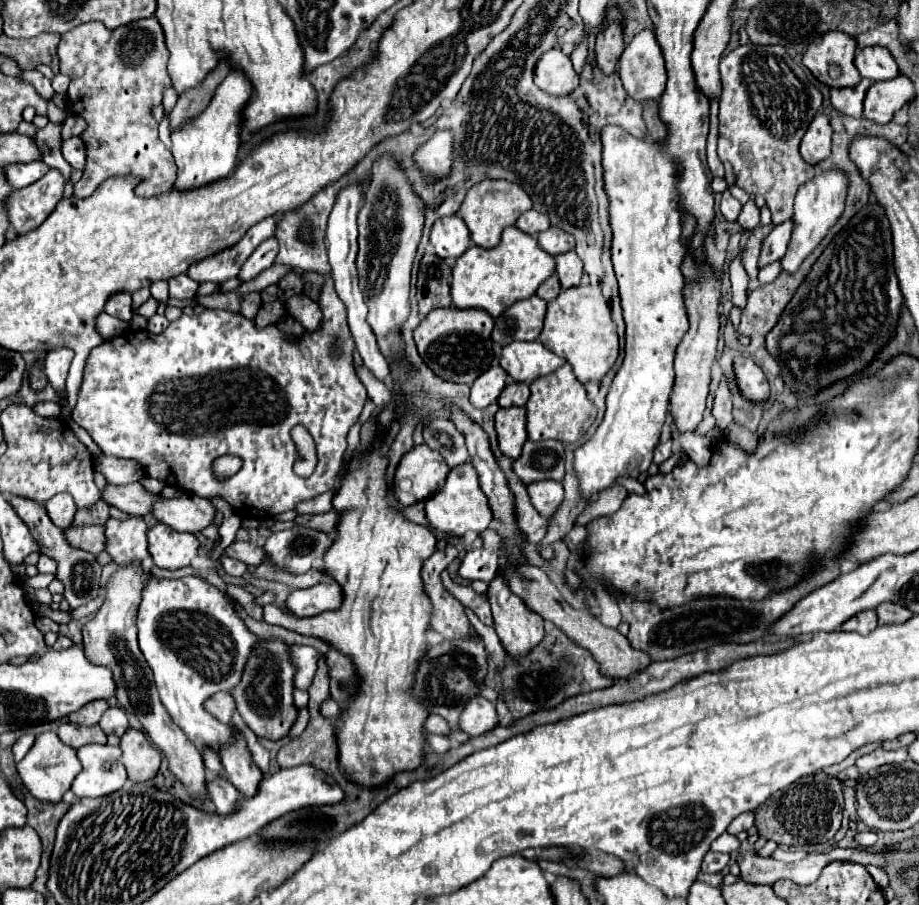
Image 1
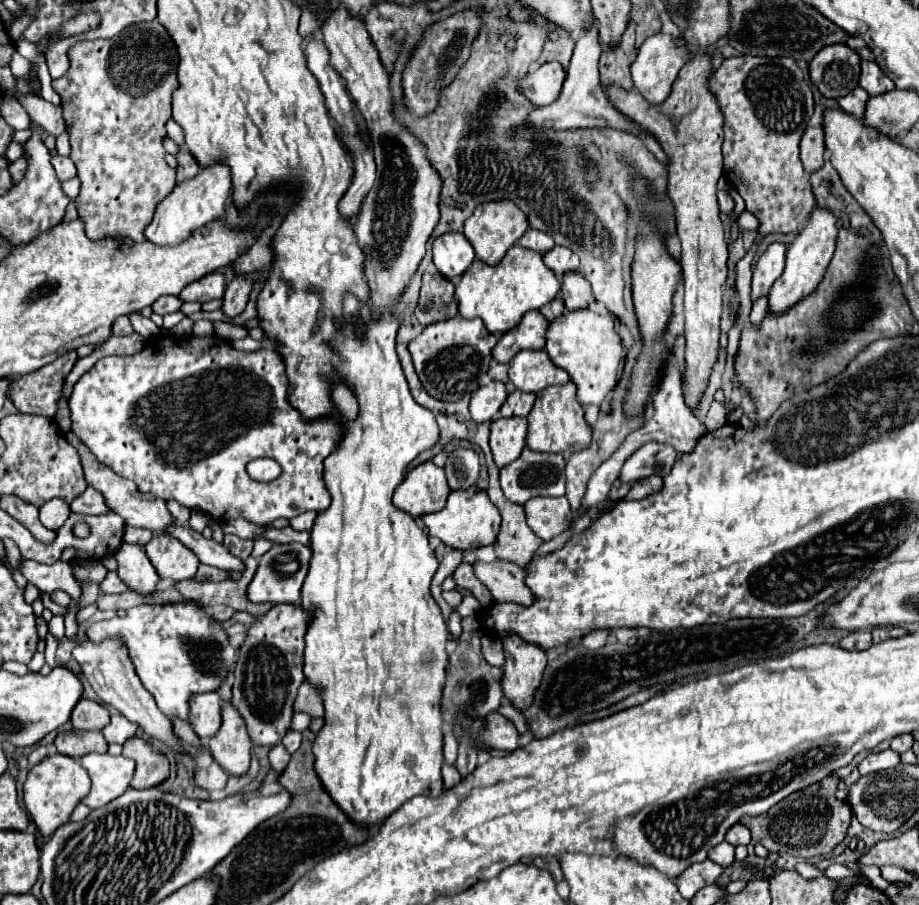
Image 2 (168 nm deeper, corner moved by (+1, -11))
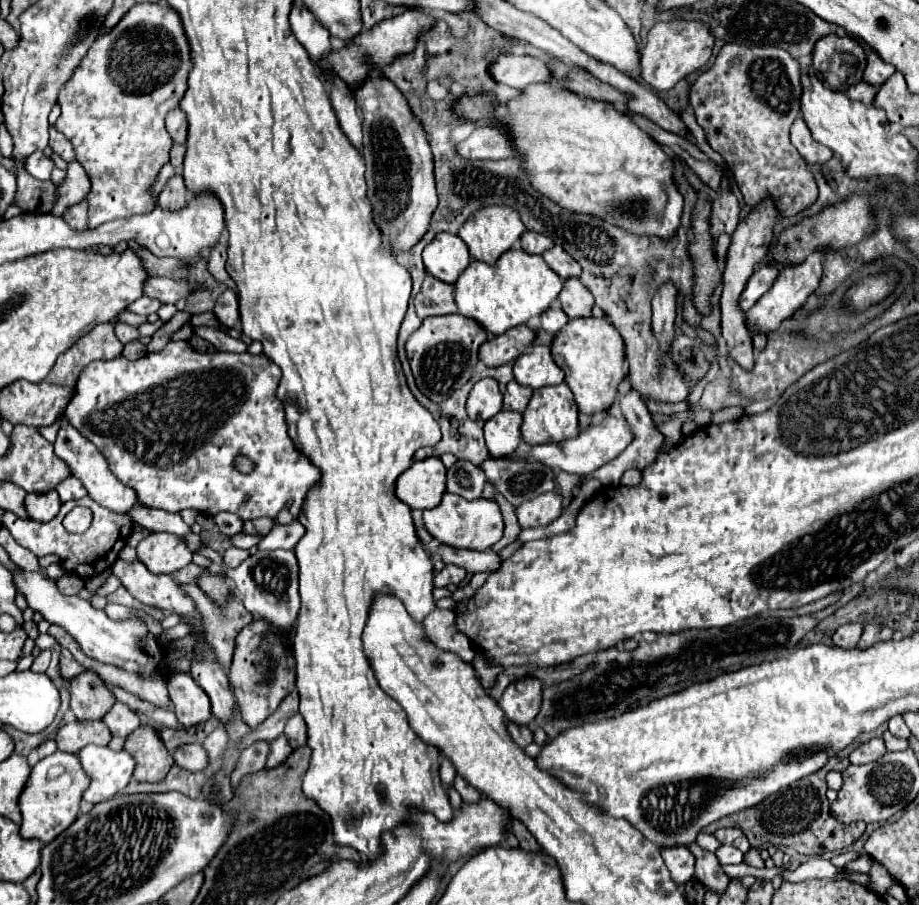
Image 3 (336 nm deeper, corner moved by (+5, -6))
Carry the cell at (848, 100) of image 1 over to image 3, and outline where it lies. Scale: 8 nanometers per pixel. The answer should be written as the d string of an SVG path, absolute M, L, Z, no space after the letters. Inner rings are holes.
M860 81L860 83L856 83L854 87L850 87L850 89L846 91L846 95L848 95L848 99L852 99L852 101L862 101L862 103L866 103L866 105L872 105L874 87L872 87L870 83L866 83L866 81Z

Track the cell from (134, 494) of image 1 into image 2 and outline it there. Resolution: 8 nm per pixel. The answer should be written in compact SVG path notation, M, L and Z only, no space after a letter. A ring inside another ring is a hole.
M86 488L80 496L76 496L70 502L70 510L72 512L84 512L84 514L106 514L106 512L110 512L110 510L106 510L102 496L98 496L98 492L94 492L94 488Z

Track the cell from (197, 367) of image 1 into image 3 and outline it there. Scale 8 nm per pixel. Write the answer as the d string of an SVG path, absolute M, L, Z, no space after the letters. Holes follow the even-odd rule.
M170 341L162 351L146 353L136 361L118 357L90 363L78 377L74 397L64 415L100 449L110 471L132 487L146 507L172 513L194 509L210 517L230 511L248 521L258 517L274 519L286 503L292 503L290 513L296 517L310 487L320 483L320 469L294 447L288 435L284 405L276 399L278 383L280 369L264 353L200 353L188 341ZM240 455L254 463L252 473L236 469L236 457Z

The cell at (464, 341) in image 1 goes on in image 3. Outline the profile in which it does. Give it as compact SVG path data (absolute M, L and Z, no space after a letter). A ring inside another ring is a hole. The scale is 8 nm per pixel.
M458 313L424 319L420 329L416 329L406 341L408 361L418 389L434 403L448 399L472 377L472 371L478 363L478 349L484 341L488 341L484 327L480 327L478 321Z

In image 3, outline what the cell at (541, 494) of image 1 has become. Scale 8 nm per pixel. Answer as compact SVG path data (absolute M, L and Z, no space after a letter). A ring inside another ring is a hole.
M544 493L538 495L526 503L522 503L516 509L518 515L518 523L522 527L540 527L540 525L548 525L550 521L558 519L562 513L562 495L560 493Z

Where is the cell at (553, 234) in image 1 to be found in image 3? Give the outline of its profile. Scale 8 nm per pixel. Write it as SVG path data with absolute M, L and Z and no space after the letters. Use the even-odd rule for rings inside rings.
M554 245L550 251L544 251L542 257L548 263L548 267L554 273L558 273L562 279L566 279L566 277L580 277L578 263L574 261L572 255L568 255L566 251L562 251L562 247Z

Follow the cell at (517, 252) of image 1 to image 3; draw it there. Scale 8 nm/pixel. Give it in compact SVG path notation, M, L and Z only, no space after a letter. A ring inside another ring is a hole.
M508 249L494 265L484 261L472 261L456 285L458 313L478 321L486 331L502 335L508 329L528 323L532 317L544 313L562 289L562 279L546 267L542 255L530 255L522 249Z

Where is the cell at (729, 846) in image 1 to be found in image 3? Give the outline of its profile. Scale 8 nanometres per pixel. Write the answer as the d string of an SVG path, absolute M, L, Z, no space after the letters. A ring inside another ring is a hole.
M700 833L700 835L698 835L698 839L696 839L696 843L698 843L704 851L712 851L712 853L720 847L718 839L716 839L714 835L708 835L708 833Z

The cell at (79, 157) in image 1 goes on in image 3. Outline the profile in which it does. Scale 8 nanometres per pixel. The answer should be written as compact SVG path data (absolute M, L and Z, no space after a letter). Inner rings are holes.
M36 151L36 153L32 153L32 155L26 159L26 169L28 169L28 173L32 173L36 179L48 181L50 175L52 175L54 163L52 163L52 159L46 157L42 151Z

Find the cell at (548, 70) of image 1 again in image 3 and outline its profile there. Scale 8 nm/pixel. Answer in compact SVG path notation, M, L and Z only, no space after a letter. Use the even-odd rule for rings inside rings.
M500 55L490 65L490 75L496 83L504 83L514 87L516 91L524 91L528 85L552 81L550 67L544 61L530 55Z

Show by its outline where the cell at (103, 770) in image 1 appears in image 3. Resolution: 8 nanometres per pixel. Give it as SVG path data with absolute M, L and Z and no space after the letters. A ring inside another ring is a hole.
M86 745L78 753L84 771L90 775L90 787L84 791L82 799L90 803L102 803L120 793L134 771L134 759L130 753L112 751L100 745Z

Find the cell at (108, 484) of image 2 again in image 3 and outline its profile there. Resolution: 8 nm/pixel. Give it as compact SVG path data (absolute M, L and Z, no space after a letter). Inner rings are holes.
M66 419L60 423L60 431L58 431L56 441L54 441L54 451L56 451L56 455L58 455L62 461L68 463L72 475L78 477L78 479L84 483L88 495L90 495L98 505L102 505L102 507L106 507L106 509L110 509L110 511L114 511L114 513L122 513L122 515L130 513L136 505L140 505L140 503L138 503L138 497L134 495L134 491L130 491L130 487L126 487L122 481L114 479L112 471L108 469L108 463L106 463L104 455L94 447L94 443L90 443L88 439L84 439L84 437L80 435L80 431L74 429Z

